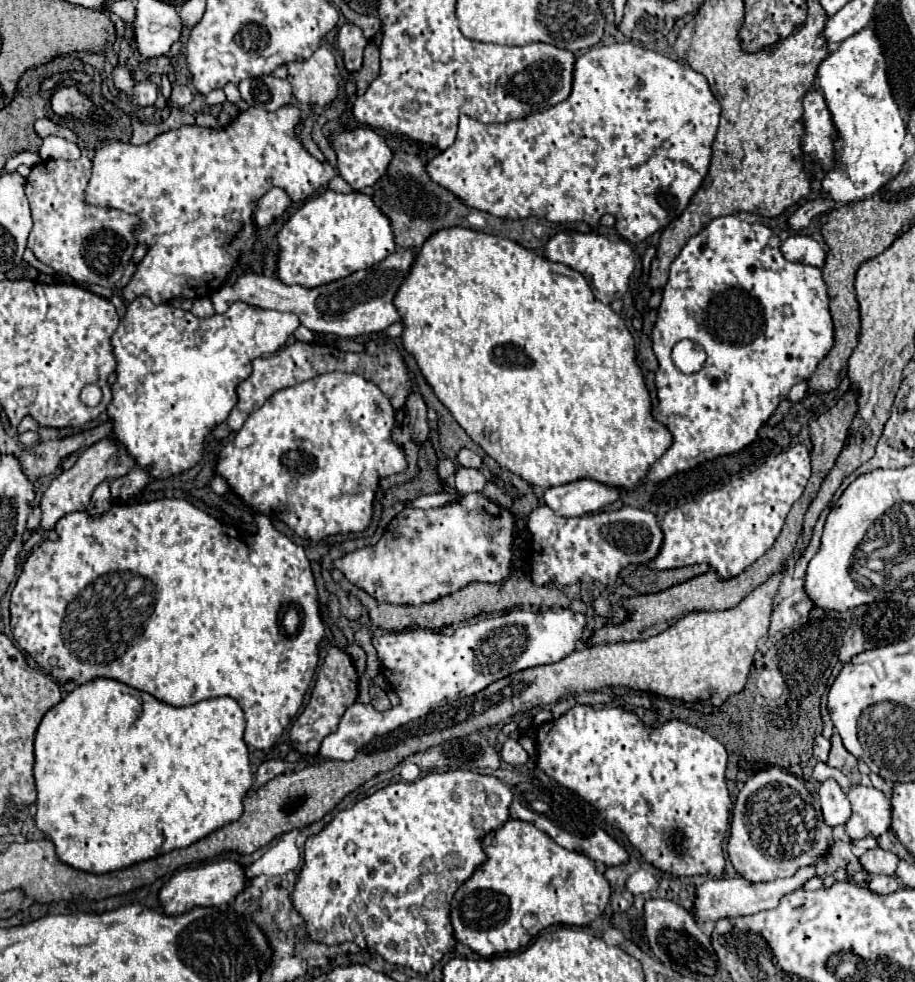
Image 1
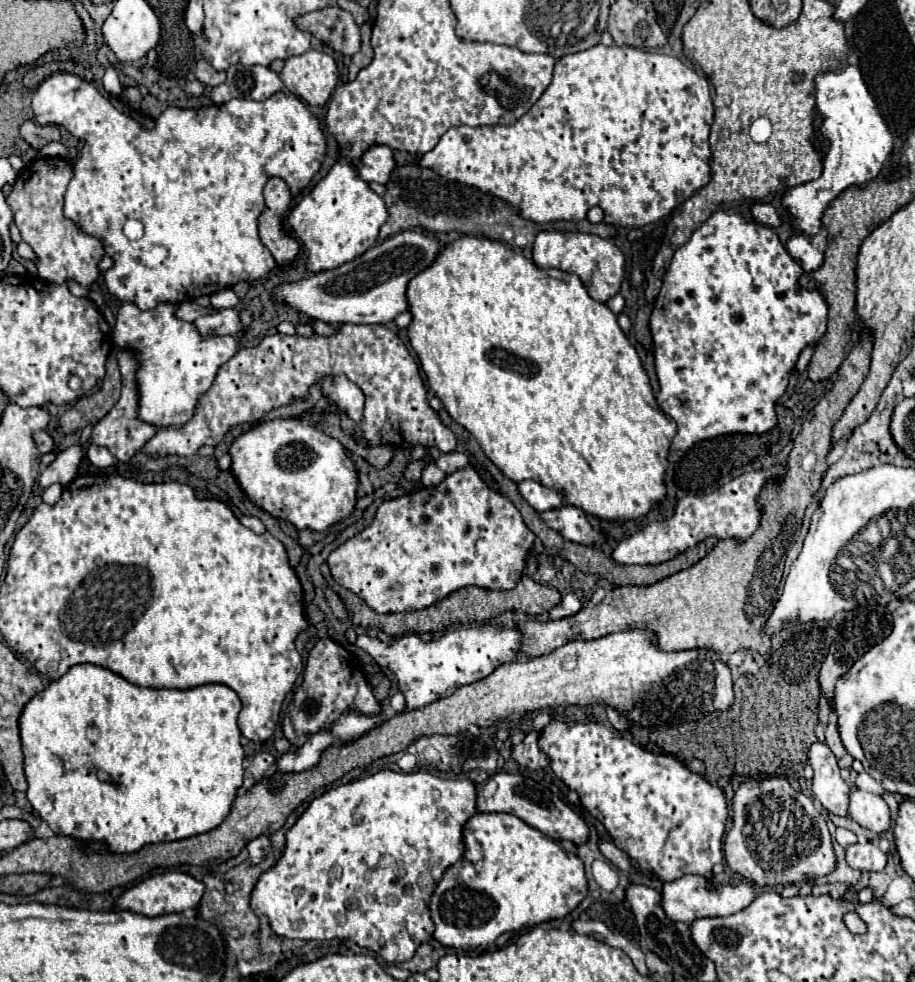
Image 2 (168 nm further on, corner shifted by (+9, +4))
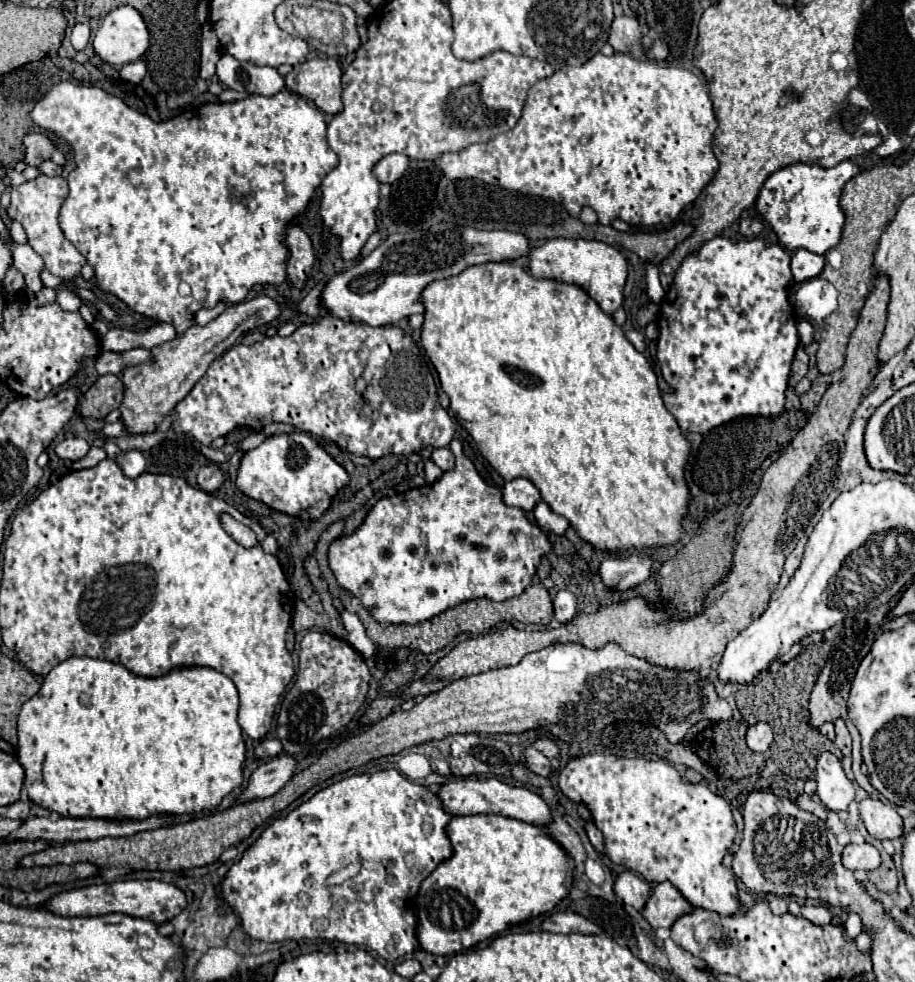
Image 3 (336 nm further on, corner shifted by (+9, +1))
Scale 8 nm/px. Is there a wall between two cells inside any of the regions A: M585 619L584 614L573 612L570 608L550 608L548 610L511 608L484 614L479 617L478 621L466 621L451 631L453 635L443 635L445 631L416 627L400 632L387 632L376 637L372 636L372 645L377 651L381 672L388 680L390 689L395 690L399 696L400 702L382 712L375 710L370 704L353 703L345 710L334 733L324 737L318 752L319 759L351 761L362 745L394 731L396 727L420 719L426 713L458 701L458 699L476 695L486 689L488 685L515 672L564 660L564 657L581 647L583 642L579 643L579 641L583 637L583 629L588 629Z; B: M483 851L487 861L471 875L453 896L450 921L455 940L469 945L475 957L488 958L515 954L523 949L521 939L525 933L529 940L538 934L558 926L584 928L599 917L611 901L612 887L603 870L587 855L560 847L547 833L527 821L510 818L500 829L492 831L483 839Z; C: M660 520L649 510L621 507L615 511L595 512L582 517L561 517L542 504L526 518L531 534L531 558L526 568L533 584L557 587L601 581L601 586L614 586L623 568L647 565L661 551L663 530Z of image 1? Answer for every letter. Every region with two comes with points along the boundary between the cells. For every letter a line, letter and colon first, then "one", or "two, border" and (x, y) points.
A: one
B: one
C: one

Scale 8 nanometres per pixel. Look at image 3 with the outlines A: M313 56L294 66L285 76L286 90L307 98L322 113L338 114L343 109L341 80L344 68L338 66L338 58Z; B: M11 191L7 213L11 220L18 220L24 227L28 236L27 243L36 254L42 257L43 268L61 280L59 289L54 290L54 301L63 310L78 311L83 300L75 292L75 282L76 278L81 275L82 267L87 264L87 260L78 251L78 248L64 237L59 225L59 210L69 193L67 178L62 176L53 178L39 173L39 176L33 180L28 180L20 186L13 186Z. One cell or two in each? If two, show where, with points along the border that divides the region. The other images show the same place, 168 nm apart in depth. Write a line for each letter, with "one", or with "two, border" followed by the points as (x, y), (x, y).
A: one
B: one

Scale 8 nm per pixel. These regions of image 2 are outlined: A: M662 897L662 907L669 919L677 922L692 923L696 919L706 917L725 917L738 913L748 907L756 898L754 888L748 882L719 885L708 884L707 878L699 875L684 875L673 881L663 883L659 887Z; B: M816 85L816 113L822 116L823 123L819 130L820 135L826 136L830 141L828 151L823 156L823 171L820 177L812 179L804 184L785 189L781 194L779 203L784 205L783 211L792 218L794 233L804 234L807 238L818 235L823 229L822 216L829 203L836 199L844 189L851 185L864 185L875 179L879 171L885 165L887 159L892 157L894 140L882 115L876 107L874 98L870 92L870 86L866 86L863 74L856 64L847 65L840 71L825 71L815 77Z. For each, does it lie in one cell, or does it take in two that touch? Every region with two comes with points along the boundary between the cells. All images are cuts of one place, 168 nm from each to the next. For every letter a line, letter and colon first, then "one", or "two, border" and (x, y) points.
A: one
B: one

